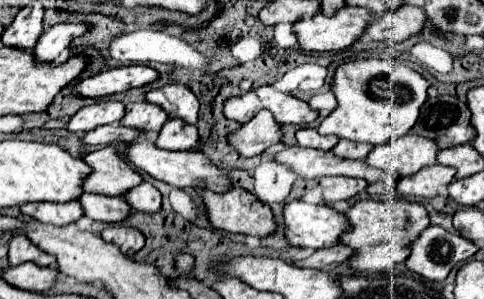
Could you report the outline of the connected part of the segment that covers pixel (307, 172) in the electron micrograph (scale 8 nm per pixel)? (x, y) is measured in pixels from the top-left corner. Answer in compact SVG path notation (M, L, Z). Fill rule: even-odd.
M290 146L282 152L276 152L274 158L294 170L300 178L324 178L324 176L362 176L366 182L380 182L386 178L386 172L368 166L364 160L344 160L332 152L318 152L312 148Z

